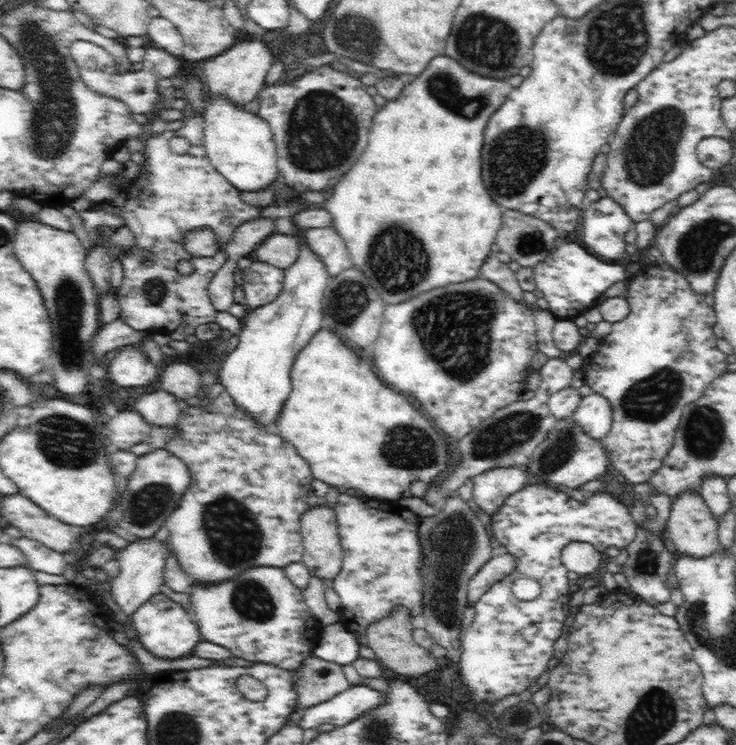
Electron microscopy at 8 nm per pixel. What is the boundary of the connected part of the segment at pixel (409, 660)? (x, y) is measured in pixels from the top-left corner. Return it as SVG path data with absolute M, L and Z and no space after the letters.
M396 606L388 616L378 623L371 624L365 631L366 642L368 642L366 645L372 648L375 658L382 662L382 666L394 670L394 674L404 674L404 677L413 679L434 670L439 665L439 658L414 640L416 630L412 625L412 615L402 606Z

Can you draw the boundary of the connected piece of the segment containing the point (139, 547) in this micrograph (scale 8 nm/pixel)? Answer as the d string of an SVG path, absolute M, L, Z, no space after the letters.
M151 538L150 542L136 542L136 544L132 544L130 543L130 546L126 546L126 550L124 549L120 549L117 550L117 560L119 563L119 573L115 576L115 577L111 577L111 588L110 588L110 594L112 594L112 598L114 598L114 602L116 602L116 604L118 604L118 606L120 606L120 610L122 610L122 612L124 612L124 614L127 614L129 617L131 617L134 612L136 612L136 610L138 610L138 608L140 608L140 606L142 606L144 603L148 602L156 593L160 593L160 585L162 584L162 578L164 578L164 576L162 576L162 568L164 568L164 562L166 562L166 559L168 558L168 553L170 552L170 545L168 544L168 542L163 542L164 546L162 546L162 543L158 544L158 542L152 542Z

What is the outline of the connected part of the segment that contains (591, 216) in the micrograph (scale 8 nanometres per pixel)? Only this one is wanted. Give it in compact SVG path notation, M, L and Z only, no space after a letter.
M606 196L588 201L581 222L582 238L588 252L612 261L625 257L623 234L635 224L615 200Z

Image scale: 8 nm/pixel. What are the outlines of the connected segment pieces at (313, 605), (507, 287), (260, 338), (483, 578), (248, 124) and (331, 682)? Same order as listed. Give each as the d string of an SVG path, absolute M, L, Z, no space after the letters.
M311 573L310 586L302 592L309 609L321 626L338 623L341 619L340 613L332 610L325 601L325 590L328 587L326 580Z
M494 253L483 260L479 268L479 276L484 277L502 287L512 298L522 301L522 289L514 275L514 270L507 263L500 261Z
M306 238L299 241L299 255L283 273L280 294L271 303L253 308L242 318L239 343L220 363L217 374L233 405L252 413L255 420L273 429L282 403L289 397L292 388L294 358L322 327L324 291L331 277L326 263L312 251Z
M508 555L492 558L487 564L468 581L467 588L467 606L474 607L476 602L488 589L497 582L500 582L504 576L510 574L514 568L514 557Z
M222 93L206 94L201 116L204 123L203 142L214 168L240 190L258 191L270 187L268 184L276 178L279 168L277 148L269 124Z
M314 653L291 673L298 698L294 711L324 703L351 686L342 673L341 664L324 660Z

